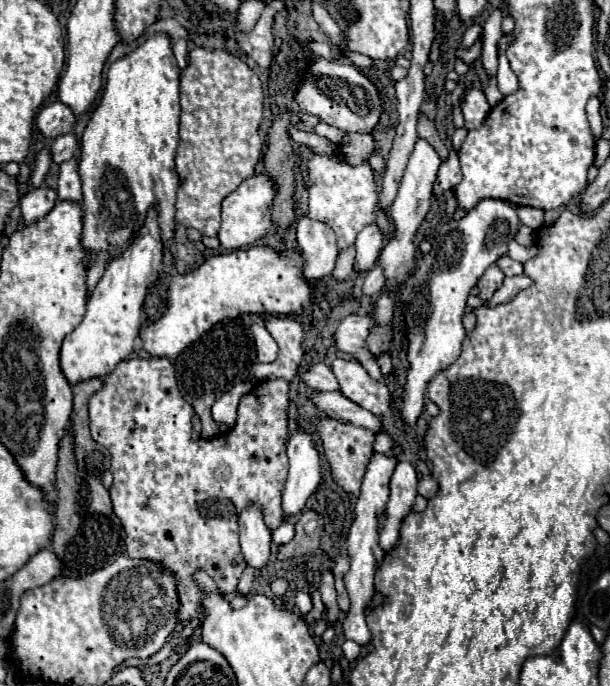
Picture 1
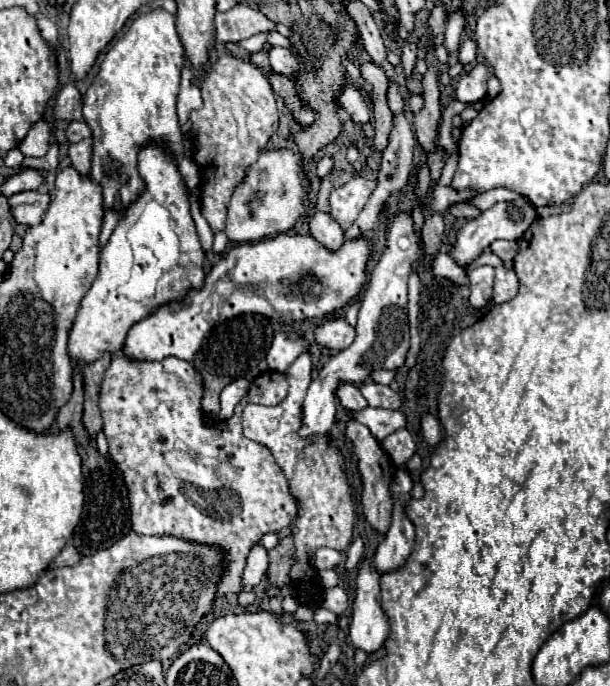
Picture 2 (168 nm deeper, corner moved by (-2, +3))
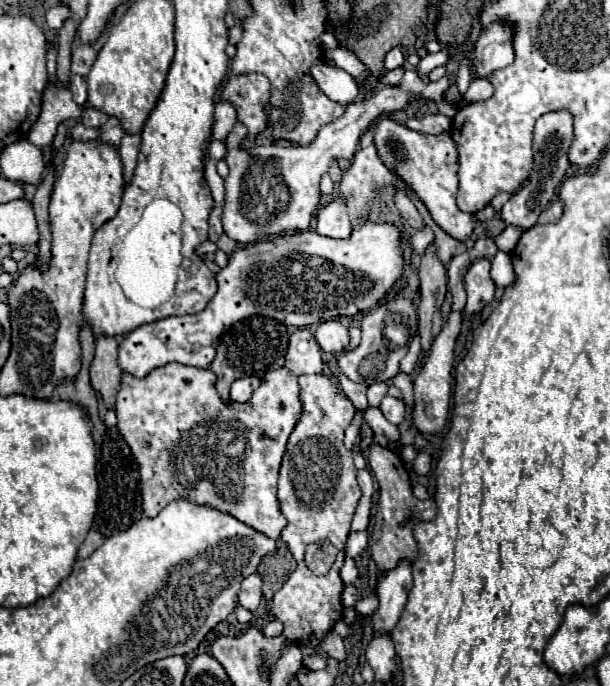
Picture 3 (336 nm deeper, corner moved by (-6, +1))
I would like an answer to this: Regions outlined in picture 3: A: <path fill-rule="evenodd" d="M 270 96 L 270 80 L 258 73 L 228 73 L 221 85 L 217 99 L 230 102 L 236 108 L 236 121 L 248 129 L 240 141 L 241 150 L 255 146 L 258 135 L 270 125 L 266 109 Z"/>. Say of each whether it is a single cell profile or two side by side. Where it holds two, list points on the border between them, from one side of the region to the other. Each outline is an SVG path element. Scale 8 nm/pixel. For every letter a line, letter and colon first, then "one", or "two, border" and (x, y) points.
A: one

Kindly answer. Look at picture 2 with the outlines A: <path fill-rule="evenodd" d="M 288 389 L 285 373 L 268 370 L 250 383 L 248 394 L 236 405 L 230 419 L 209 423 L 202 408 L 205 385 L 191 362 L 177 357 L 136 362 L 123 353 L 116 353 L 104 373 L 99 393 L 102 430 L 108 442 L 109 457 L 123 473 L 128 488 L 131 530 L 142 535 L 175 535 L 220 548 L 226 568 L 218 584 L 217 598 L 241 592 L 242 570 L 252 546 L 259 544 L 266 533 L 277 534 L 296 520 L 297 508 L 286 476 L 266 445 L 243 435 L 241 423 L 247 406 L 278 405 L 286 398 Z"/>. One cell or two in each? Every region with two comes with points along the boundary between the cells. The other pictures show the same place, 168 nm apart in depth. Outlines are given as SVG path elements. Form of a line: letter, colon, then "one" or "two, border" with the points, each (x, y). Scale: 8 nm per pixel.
A: one

